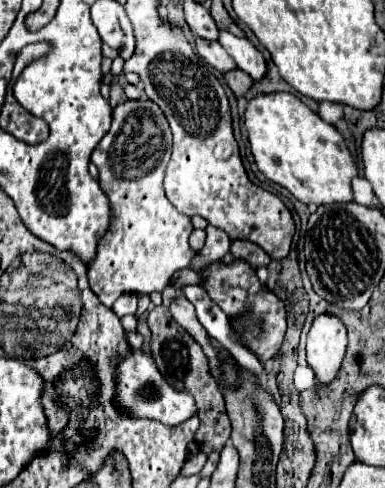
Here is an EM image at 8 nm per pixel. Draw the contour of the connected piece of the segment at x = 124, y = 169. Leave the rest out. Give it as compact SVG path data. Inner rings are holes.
M127 100L119 104L113 112L111 130L103 136L103 140L91 154L91 162L99 170L101 190L105 192L111 204L111 226L107 228L105 236L101 236L101 240L97 242L97 256L87 266L87 280L89 288L107 308L111 308L121 294L163 292L163 288L171 282L171 276L177 270L189 266L191 258L195 256L195 252L189 246L189 234L193 230L191 218L181 214L167 200L163 190L165 166L169 162L169 156L171 156L171 132L167 118L163 116L161 108L149 100L137 100L137 102Z

